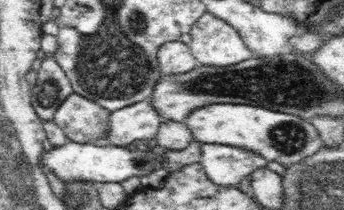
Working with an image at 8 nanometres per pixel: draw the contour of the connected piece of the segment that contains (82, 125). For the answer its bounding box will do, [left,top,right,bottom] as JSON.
[53,92,110,144]

